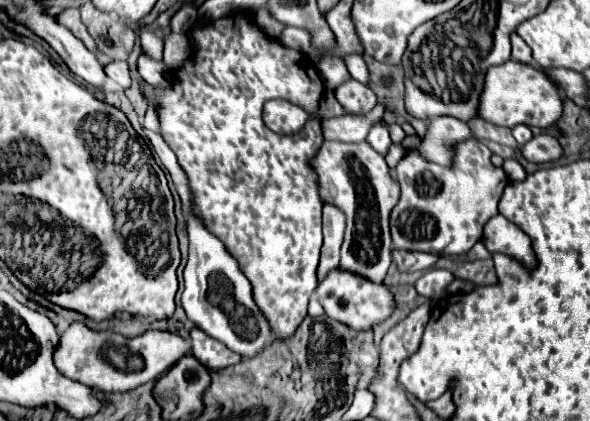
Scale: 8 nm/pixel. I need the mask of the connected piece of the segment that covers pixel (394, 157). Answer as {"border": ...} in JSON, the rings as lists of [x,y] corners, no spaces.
{"border":[[[391,144],[385,159],[393,175],[395,174],[394,170],[397,164],[399,163],[400,159],[405,155],[405,153],[406,150],[401,144]]]}

